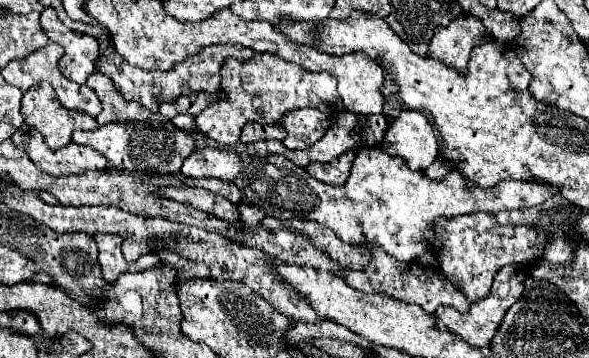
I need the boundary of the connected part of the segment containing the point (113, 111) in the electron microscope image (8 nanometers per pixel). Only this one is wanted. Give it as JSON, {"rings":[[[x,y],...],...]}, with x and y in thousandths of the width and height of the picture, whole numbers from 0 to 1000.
{"rings":[[[171,198],[151,209],[148,237],[165,260],[175,293],[175,310],[165,321],[168,349],[195,338],[246,338],[253,327],[253,310],[239,288],[212,282],[209,265],[192,243],[192,226],[182,209],[171,209]]]}

